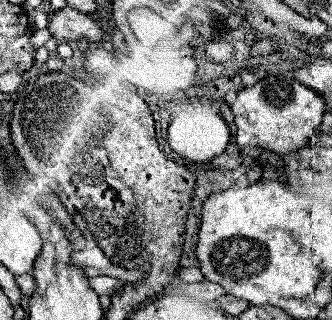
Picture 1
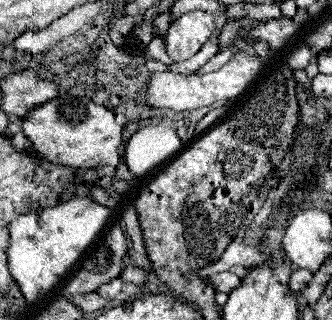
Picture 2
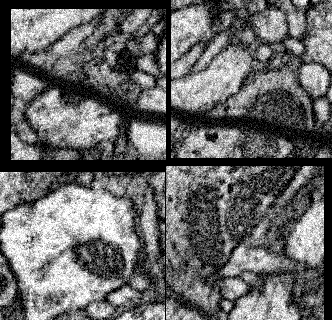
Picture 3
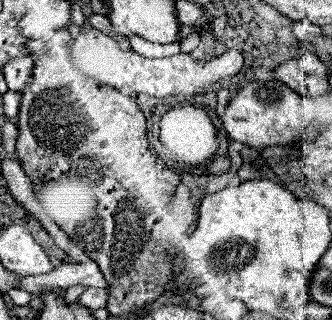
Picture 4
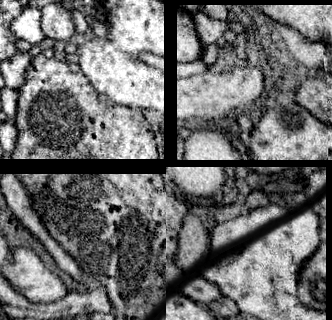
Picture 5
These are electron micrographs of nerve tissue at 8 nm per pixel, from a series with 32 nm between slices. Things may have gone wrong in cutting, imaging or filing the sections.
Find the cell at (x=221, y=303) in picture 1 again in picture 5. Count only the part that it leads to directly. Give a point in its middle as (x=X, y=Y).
(x=225, y=309)

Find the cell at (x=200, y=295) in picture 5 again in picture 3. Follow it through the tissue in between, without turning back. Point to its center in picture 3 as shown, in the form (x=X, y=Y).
(x=126, y=297)

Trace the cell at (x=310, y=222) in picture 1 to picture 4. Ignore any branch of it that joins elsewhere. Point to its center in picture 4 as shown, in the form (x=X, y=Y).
(x=263, y=245)

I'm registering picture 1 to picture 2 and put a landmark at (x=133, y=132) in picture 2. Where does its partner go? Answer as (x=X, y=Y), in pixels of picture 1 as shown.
(x=219, y=112)

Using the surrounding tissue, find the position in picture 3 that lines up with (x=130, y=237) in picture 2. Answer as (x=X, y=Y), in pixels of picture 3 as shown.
(x=146, y=247)

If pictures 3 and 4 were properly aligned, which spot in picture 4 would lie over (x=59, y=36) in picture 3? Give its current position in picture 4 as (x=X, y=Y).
(x=272, y=2)

